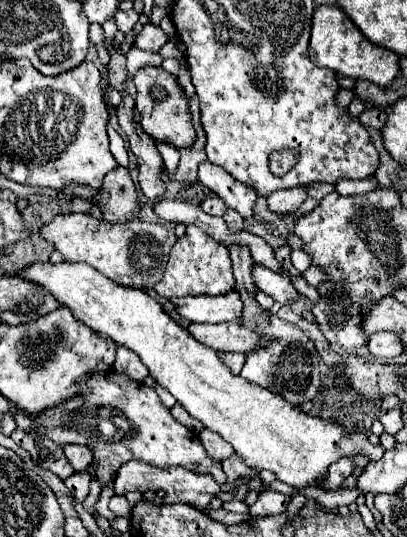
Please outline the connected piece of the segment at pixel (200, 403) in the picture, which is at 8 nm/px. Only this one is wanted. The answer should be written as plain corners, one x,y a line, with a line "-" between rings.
38,262
20,276
52,292
52,296
68,306
72,314
94,332
136,352
150,370
150,376
164,386
190,416
228,440
250,468
270,470
280,482
292,488
308,488
322,484
332,460
360,452
374,462
384,454
384,448
372,446
364,432
348,432
336,422
308,416
282,396
250,384
242,376
234,376
212,348
200,344
180,328
154,298
142,290
112,282
90,264

